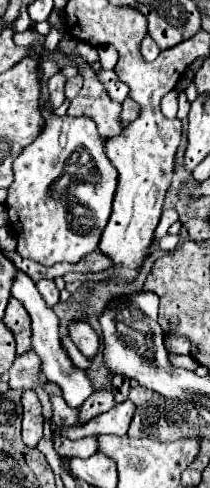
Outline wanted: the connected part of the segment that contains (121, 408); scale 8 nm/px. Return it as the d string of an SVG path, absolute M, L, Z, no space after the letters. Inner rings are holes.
M124 401L116 403L110 411L94 417L90 423L82 427L62 427L62 435L68 439L82 439L88 435L104 435L104 433L114 433L114 435L126 435L130 421L134 415L134 403Z

